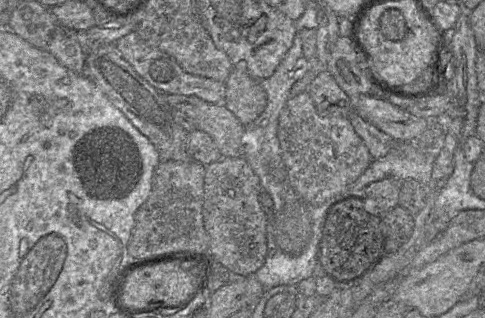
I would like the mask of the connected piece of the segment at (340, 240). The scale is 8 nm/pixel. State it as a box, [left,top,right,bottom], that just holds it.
[318,198,384,280]

